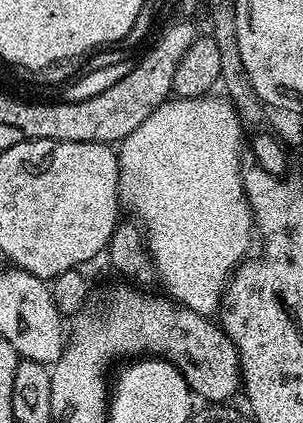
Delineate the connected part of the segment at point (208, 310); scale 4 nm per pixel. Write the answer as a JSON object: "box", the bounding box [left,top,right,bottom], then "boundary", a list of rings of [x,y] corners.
{"box":[117,92,253,316],"boundary":[[[212,92],[202,98],[168,98],[117,146],[119,200],[136,214],[158,281],[163,281],[168,290],[164,291],[178,305],[204,316],[218,311],[228,280],[248,257],[251,238],[253,242],[251,209],[243,187],[244,167],[239,166],[239,145],[243,142],[245,124],[231,99],[217,95]]]}

